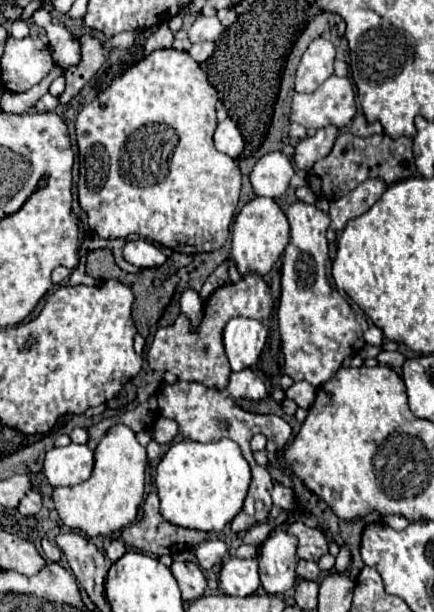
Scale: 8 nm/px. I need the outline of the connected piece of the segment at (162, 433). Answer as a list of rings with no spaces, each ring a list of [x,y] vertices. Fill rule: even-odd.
[[[160,416],[152,428],[152,438],[164,446],[164,444],[172,444],[176,436],[178,436],[178,424],[170,418]]]

